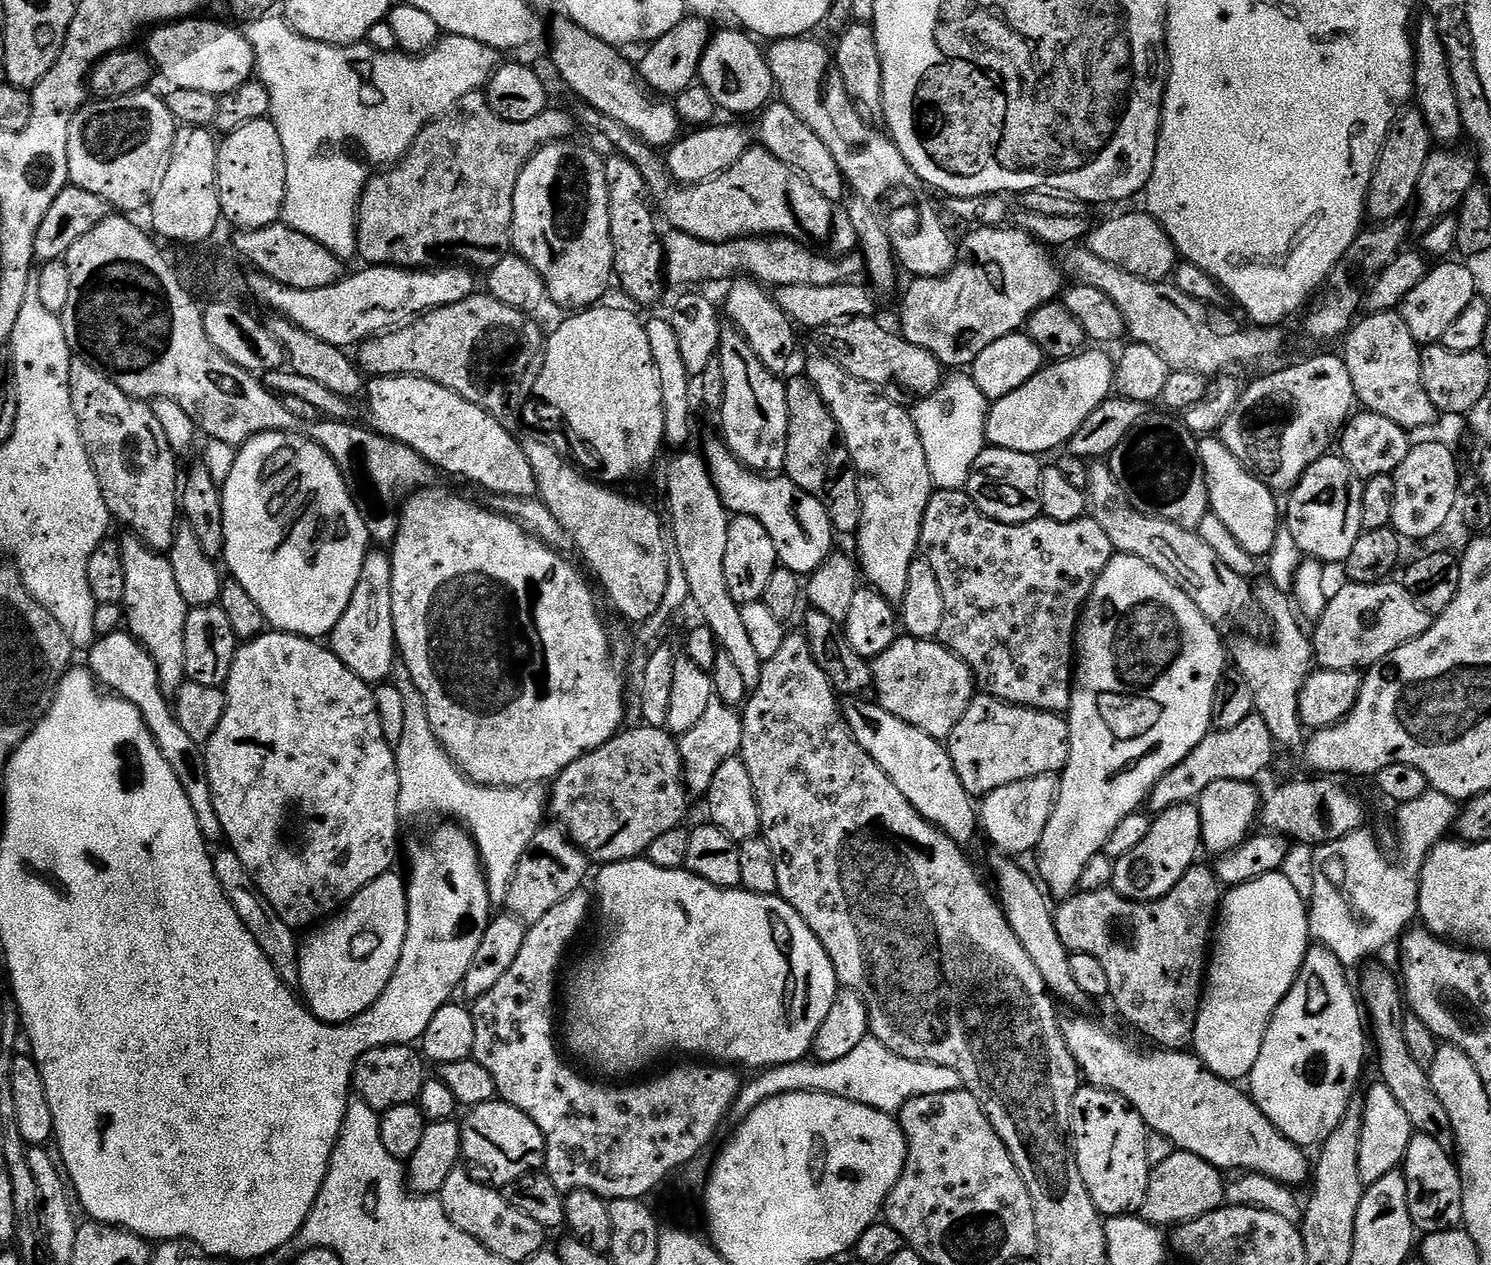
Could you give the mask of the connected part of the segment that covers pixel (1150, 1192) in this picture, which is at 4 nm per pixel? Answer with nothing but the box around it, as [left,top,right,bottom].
[1138,1150,1225,1230]

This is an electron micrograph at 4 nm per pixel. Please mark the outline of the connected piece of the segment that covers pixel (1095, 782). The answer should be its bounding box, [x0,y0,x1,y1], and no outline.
[1038,555,1226,898]

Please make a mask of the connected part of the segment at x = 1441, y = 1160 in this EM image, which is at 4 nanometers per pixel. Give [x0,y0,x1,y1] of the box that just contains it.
[1402,1132,1463,1233]

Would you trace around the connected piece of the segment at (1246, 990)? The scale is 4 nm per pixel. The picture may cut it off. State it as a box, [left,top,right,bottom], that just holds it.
[1194,871,1310,1082]

